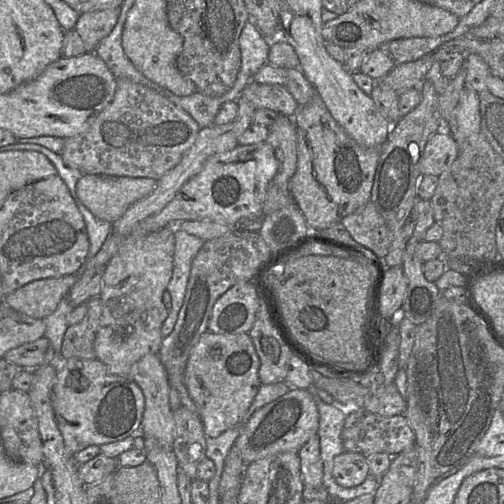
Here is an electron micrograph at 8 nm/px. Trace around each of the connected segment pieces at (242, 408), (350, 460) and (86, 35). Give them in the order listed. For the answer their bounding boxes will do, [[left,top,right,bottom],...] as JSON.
[[184,331,260,438],[333,451,369,488],[74,7,121,53]]

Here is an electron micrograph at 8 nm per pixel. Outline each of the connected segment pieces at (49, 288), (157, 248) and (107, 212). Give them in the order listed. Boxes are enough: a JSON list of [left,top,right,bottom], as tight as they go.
[[3,272,81,319],[94,227,173,376],[76,174,156,223]]

